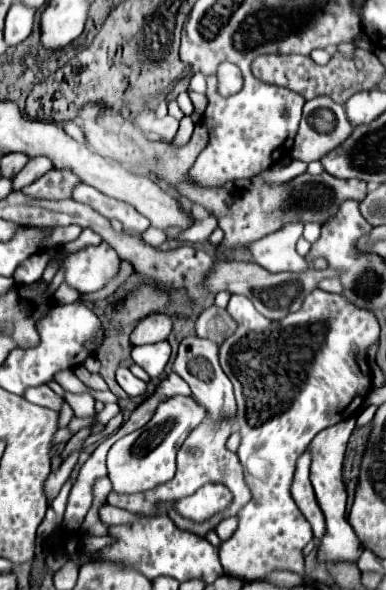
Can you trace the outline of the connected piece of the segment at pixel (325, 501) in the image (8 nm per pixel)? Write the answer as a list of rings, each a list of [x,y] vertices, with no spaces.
[[[355,417],[341,421],[333,427],[323,429],[321,433],[315,435],[315,439],[311,441],[311,451],[313,451],[313,463],[311,463],[311,483],[317,495],[317,503],[325,515],[325,535],[321,539],[321,547],[317,553],[317,559],[321,563],[357,563],[359,553],[363,553],[363,547],[359,543],[359,537],[355,535],[355,531],[351,529],[347,517],[345,517],[345,501],[347,501],[347,491],[345,491],[345,483],[343,483],[343,455],[345,455],[345,447],[347,447],[347,439],[351,435],[355,427]]]

